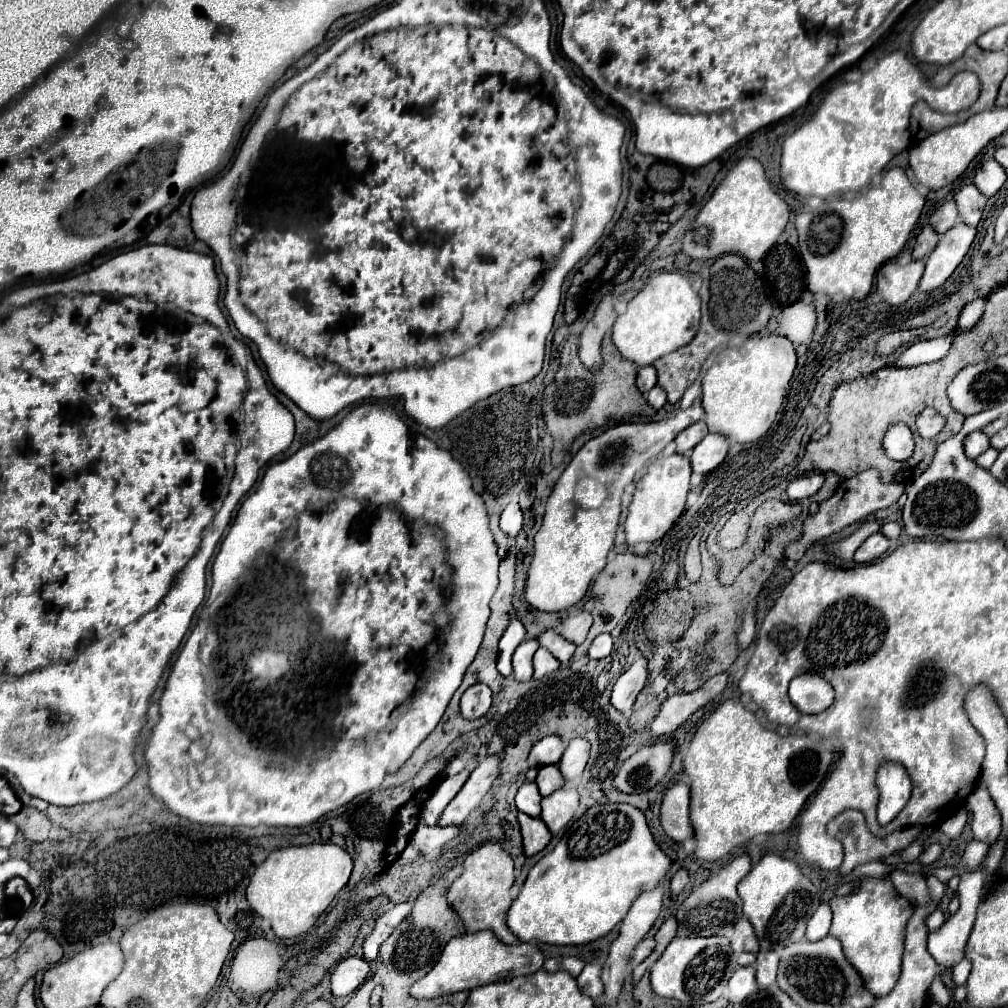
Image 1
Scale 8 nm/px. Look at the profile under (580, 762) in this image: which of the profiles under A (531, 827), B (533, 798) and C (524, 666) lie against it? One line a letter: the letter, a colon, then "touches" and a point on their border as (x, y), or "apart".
A: apart
B: apart
C: apart

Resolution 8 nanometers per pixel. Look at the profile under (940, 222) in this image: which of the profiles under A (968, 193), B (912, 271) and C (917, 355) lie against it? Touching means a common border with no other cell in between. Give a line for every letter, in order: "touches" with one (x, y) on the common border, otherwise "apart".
A: touches (956, 207)
B: apart
C: apart

